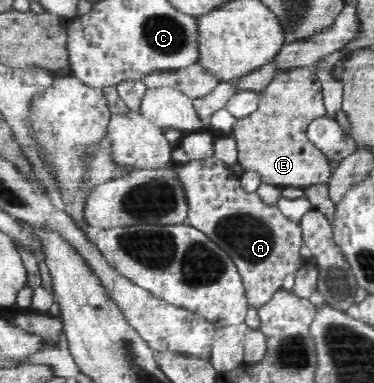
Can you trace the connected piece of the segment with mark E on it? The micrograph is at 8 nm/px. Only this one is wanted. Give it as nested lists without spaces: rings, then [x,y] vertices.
[[[304,66],[278,73],[270,85],[259,93],[259,106],[254,114],[237,121],[232,130],[238,147],[239,164],[244,171],[256,171],[262,181],[271,186],[297,187],[306,190],[310,185],[326,183],[331,175],[328,158],[309,140],[308,128],[319,118],[326,117],[322,96],[322,85],[315,72],[316,66]]]

